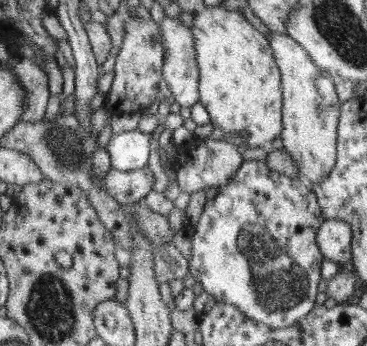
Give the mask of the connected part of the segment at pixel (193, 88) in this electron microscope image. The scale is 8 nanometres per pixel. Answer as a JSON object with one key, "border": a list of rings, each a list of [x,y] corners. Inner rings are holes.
{"border":[[[166,19],[159,25],[161,30],[160,45],[162,53],[167,53],[163,62],[161,77],[167,82],[170,93],[173,93],[173,101],[178,102],[181,107],[193,106],[199,101],[199,67],[196,62],[196,50],[194,50],[194,41],[188,26],[181,24],[180,20]]]}

